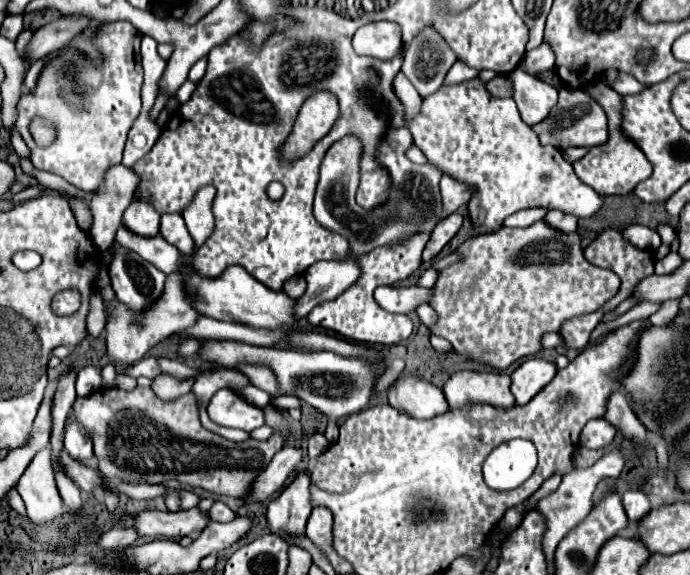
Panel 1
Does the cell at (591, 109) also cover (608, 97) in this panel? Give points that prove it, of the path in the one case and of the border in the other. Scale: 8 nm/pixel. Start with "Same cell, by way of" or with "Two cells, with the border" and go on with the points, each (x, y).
Two cells, with the border (582, 89), (589, 95), (592, 95), (596, 101), (600, 102), (608, 116), (608, 141), (604, 145), (589, 148)

